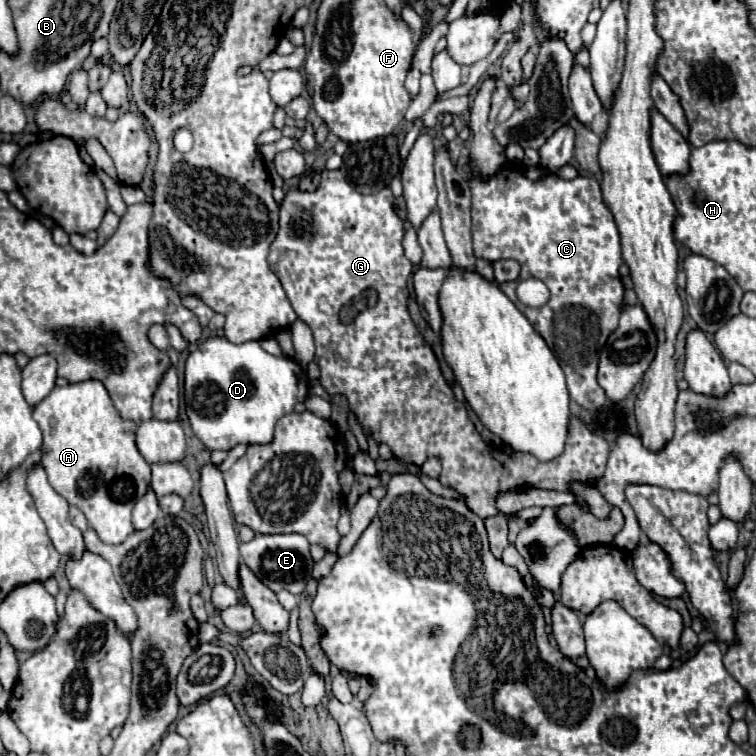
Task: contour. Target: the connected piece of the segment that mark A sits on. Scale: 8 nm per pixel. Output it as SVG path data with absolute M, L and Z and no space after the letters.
M97 380L67 384L63 388L55 386L51 394L39 406L33 408L33 416L43 432L45 456L41 464L49 476L49 484L69 504L77 506L85 514L89 526L93 526L93 530L103 542L121 544L133 532L131 510L135 506L135 500L147 492L151 480L151 468L135 448L137 424L119 416L105 386Z

